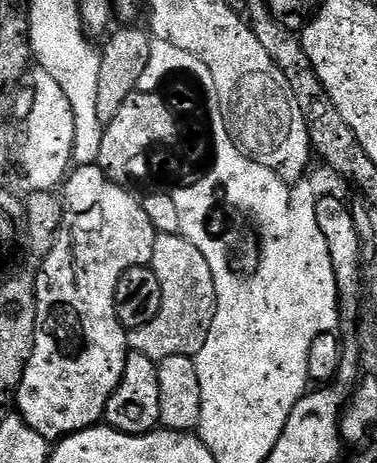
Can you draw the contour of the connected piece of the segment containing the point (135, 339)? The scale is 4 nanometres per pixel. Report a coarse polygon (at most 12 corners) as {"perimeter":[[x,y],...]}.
{"perimeter":[[160,232],[149,267],[161,288],[130,351],[156,362],[194,357],[209,338],[209,262],[181,234]]}

